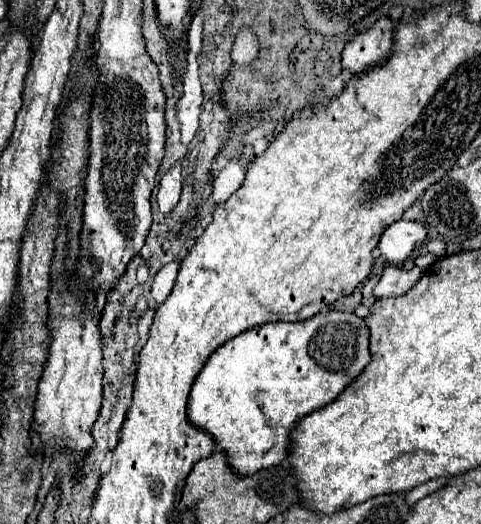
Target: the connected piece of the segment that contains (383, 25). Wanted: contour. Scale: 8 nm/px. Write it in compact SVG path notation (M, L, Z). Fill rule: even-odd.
M388 17L378 19L366 33L354 35L342 51L342 69L358 75L382 61L394 51L394 25Z

